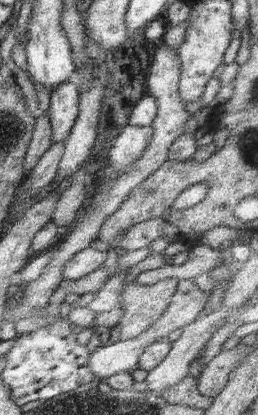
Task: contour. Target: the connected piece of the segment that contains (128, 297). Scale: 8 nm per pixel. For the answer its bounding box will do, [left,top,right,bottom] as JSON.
[118,277,180,339]

